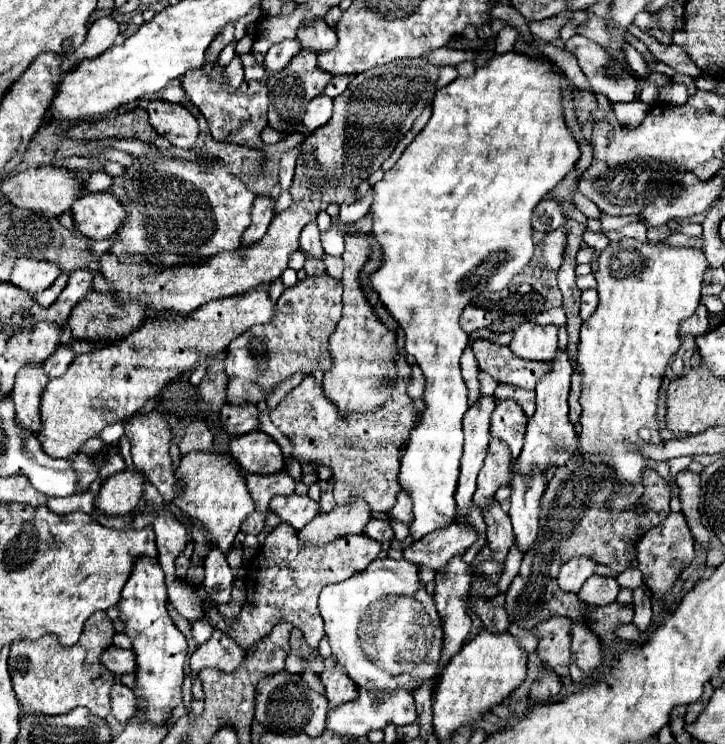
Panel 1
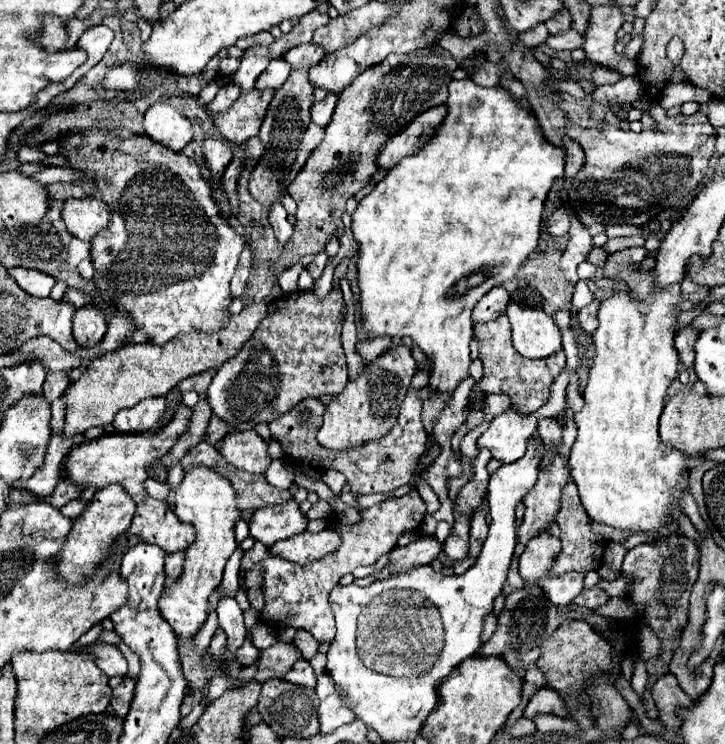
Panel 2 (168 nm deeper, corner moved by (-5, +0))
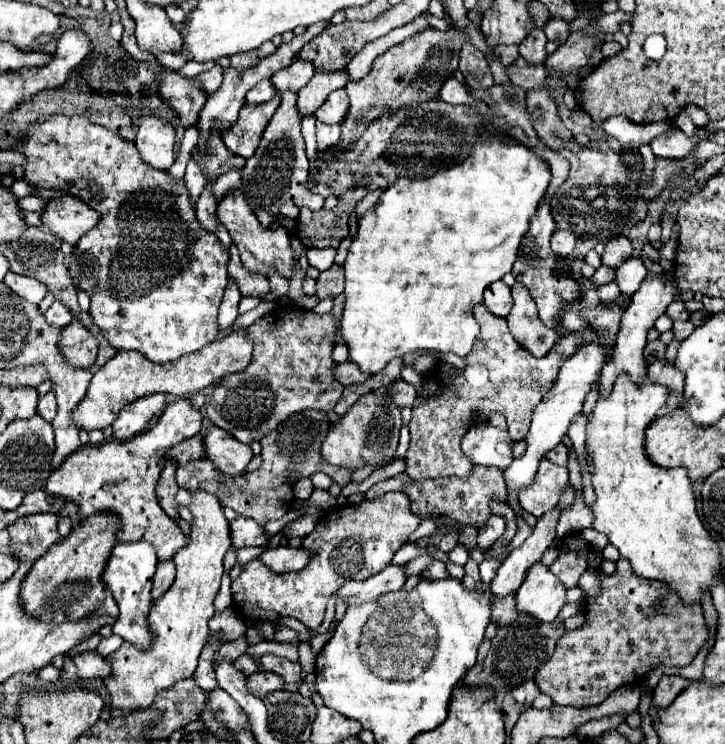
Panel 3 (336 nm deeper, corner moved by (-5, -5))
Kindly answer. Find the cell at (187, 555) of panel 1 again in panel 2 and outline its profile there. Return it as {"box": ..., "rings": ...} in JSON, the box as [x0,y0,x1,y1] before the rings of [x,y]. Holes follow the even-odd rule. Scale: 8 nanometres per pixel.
{"box":[165,552,185,588],"rings":[[[175,552],[175,554],[167,554],[165,556],[165,588],[173,586],[175,580],[181,576],[181,564],[183,564],[183,556],[185,552]]]}

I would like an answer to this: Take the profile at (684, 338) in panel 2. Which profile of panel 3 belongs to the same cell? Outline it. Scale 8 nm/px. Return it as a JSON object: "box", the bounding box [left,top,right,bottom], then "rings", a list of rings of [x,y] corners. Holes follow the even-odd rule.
{"box":[649,359,685,393],"rings":[[[657,359],[655,363],[649,365],[649,377],[651,377],[653,383],[665,385],[671,393],[673,391],[681,391],[683,385],[685,385],[679,369],[673,363],[665,361],[665,359]]]}

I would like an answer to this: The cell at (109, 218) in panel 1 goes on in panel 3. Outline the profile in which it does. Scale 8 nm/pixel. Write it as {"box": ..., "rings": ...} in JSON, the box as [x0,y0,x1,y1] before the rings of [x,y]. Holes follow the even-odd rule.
{"box":[43,195,99,245],"rings":[[[73,195],[53,197],[43,213],[43,225],[71,245],[77,245],[77,241],[97,223],[99,213]]]}

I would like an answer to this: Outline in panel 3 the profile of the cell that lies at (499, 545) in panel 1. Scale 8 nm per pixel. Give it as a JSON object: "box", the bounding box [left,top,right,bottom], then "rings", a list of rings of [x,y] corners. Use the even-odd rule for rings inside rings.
{"box":[491,593,517,627],"rings":[[[511,593],[509,597],[501,597],[493,603],[493,617],[491,621],[495,621],[499,627],[513,623],[517,617],[517,607],[515,607],[515,593]]]}

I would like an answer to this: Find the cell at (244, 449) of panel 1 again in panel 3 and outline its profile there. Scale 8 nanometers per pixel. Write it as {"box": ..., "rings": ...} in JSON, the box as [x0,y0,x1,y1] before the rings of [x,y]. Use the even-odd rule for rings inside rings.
{"box":[205,427,253,477],"rings":[[[213,427],[205,435],[205,457],[209,457],[221,473],[237,477],[245,473],[249,461],[253,459],[253,451],[223,429]]]}

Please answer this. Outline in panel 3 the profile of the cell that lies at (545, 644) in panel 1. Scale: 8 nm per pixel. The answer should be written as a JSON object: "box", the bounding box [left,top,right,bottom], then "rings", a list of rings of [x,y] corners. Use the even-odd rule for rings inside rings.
{"box":[537,559,707,709],"rings":[[[619,559],[617,573],[611,577],[601,575],[601,579],[601,595],[585,601],[585,625],[565,631],[553,657],[537,669],[537,687],[557,705],[579,709],[601,705],[615,689],[639,681],[659,665],[689,665],[707,639],[701,605],[681,601],[679,593],[663,581],[637,577],[629,561]]]}

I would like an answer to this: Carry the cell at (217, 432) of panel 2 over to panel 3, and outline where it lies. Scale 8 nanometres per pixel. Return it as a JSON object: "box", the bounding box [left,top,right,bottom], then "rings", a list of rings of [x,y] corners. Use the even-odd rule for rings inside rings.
{"box":[169,433,205,465],"rings":[[[199,433],[197,437],[191,437],[189,441],[183,441],[181,445],[175,445],[169,451],[169,459],[175,459],[179,465],[191,461],[191,459],[201,459],[205,455],[205,447],[203,447],[203,435]]]}

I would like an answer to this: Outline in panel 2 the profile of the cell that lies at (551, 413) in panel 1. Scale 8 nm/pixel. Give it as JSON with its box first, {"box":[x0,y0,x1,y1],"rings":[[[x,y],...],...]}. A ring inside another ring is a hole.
{"box":[515,410,577,556],"rings":[[[565,410],[565,426],[563,426],[563,440],[561,440],[561,444],[557,448],[551,448],[551,446],[547,446],[547,444],[543,444],[539,440],[539,444],[545,448],[543,460],[545,460],[545,456],[549,456],[549,452],[553,452],[555,458],[553,458],[553,464],[549,468],[545,468],[545,470],[541,468],[539,480],[533,486],[533,492],[529,492],[529,496],[525,496],[525,500],[523,500],[523,504],[525,504],[525,518],[523,518],[523,524],[519,526],[519,542],[515,546],[515,556],[521,556],[521,552],[525,550],[527,542],[531,538],[535,538],[537,534],[545,532],[555,522],[555,516],[557,516],[557,512],[561,508],[561,490],[571,480],[571,472],[569,472],[569,466],[567,466],[567,458],[569,458],[569,448],[571,448],[575,436],[577,436],[577,428],[573,424],[573,412],[571,410]]]}

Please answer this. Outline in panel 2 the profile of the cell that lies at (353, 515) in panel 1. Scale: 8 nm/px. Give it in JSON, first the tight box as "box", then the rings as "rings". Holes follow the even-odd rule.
{"box":[271,530,341,564],"rings":[[[321,530],[317,534],[301,532],[285,542],[277,542],[271,546],[271,554],[285,558],[293,564],[311,564],[315,560],[321,560],[329,552],[335,552],[341,544],[339,532],[333,530]]]}

